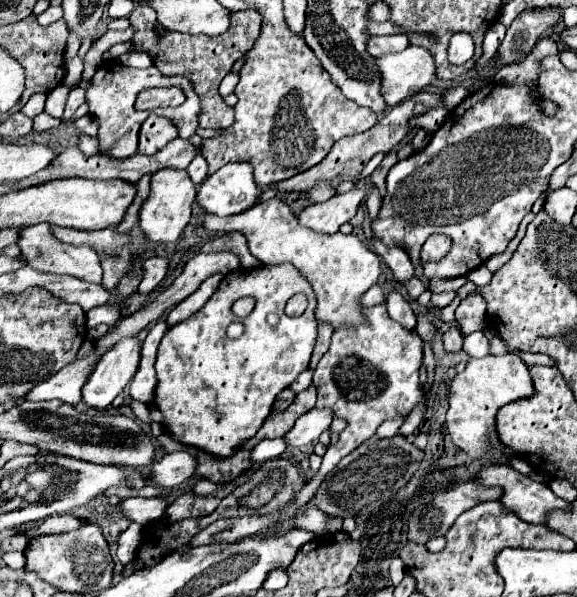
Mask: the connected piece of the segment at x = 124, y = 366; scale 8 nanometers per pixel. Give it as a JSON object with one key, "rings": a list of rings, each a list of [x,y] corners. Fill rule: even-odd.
{"rings":[[[138,338],[120,340],[104,358],[82,388],[82,402],[90,408],[104,410],[124,390],[138,370],[140,344]]]}

